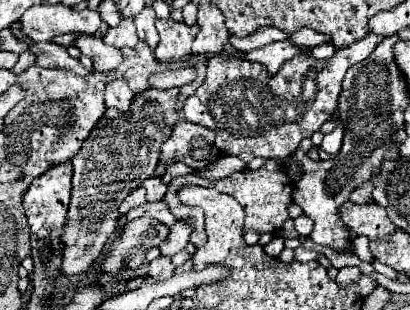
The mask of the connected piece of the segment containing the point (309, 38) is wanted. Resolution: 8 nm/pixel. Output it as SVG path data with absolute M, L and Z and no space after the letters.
M301 29L293 35L289 35L289 41L295 45L303 45L303 47L317 47L321 43L331 43L331 37L323 35L323 33L315 33L311 29Z

